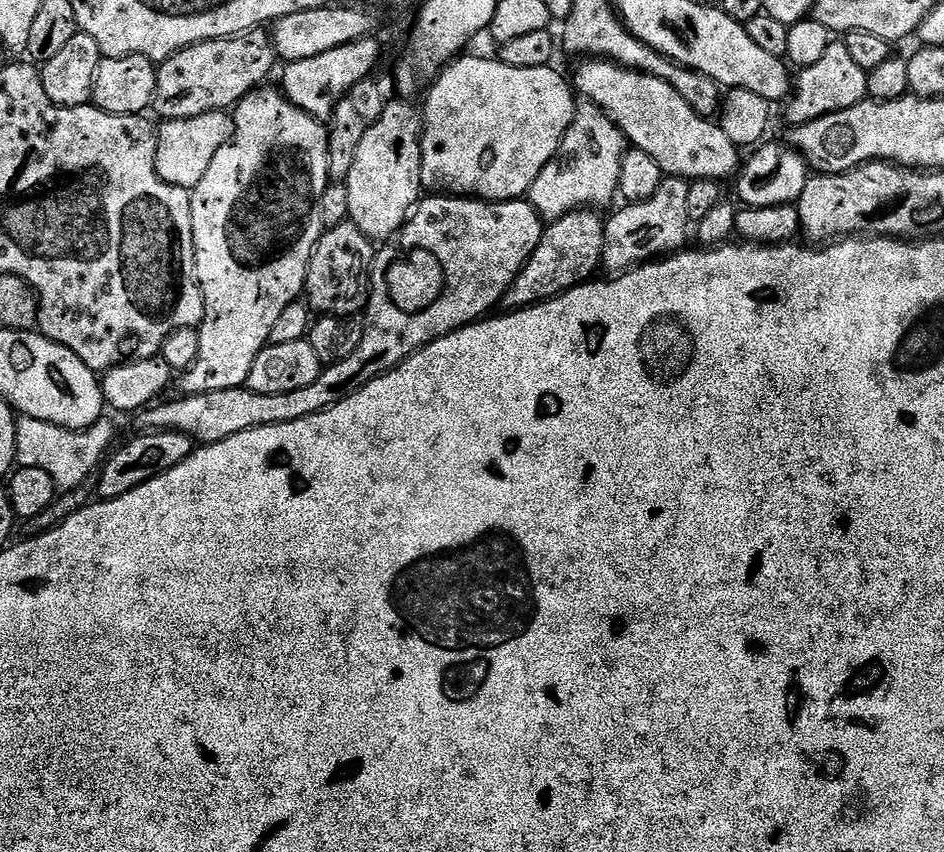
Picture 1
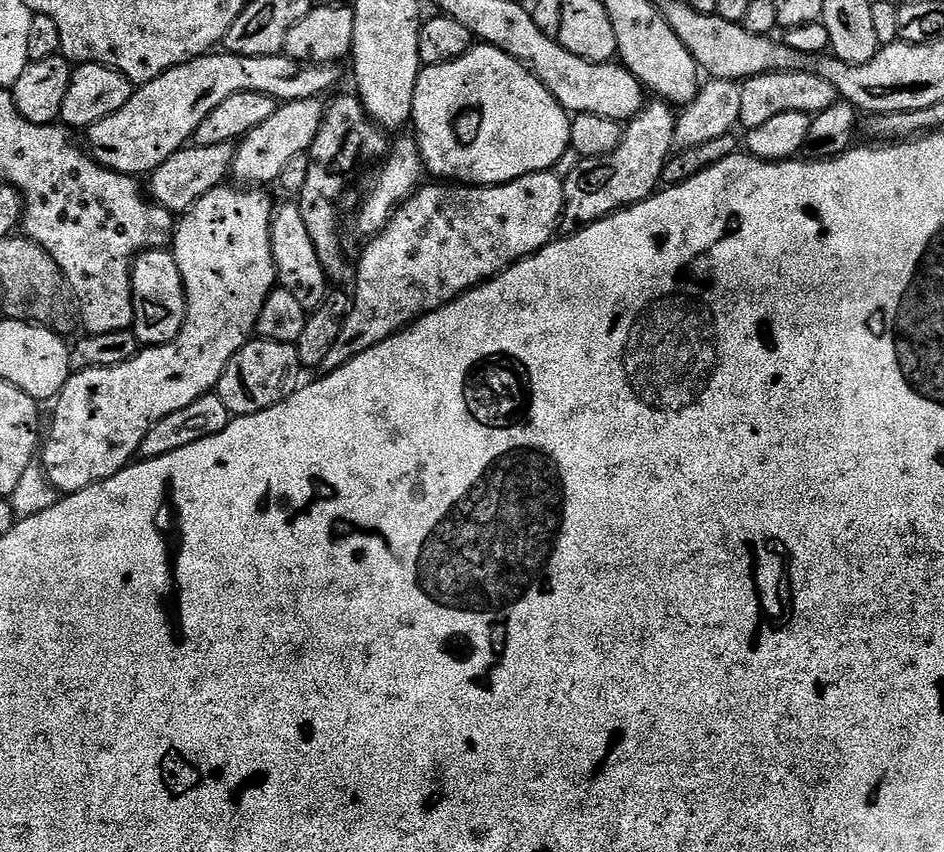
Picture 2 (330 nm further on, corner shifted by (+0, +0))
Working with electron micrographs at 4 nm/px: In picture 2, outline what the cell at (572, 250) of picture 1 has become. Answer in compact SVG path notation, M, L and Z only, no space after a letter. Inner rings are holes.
M648 102L634 119L627 121L624 129L624 137L618 146L610 154L602 158L581 159L580 165L566 177L564 181L564 214L563 227L568 230L579 230L598 222L602 218L619 212L622 208L628 208L643 200L648 200L661 187L662 170L666 166L669 156L674 151L674 126L677 113L669 105L663 102Z

